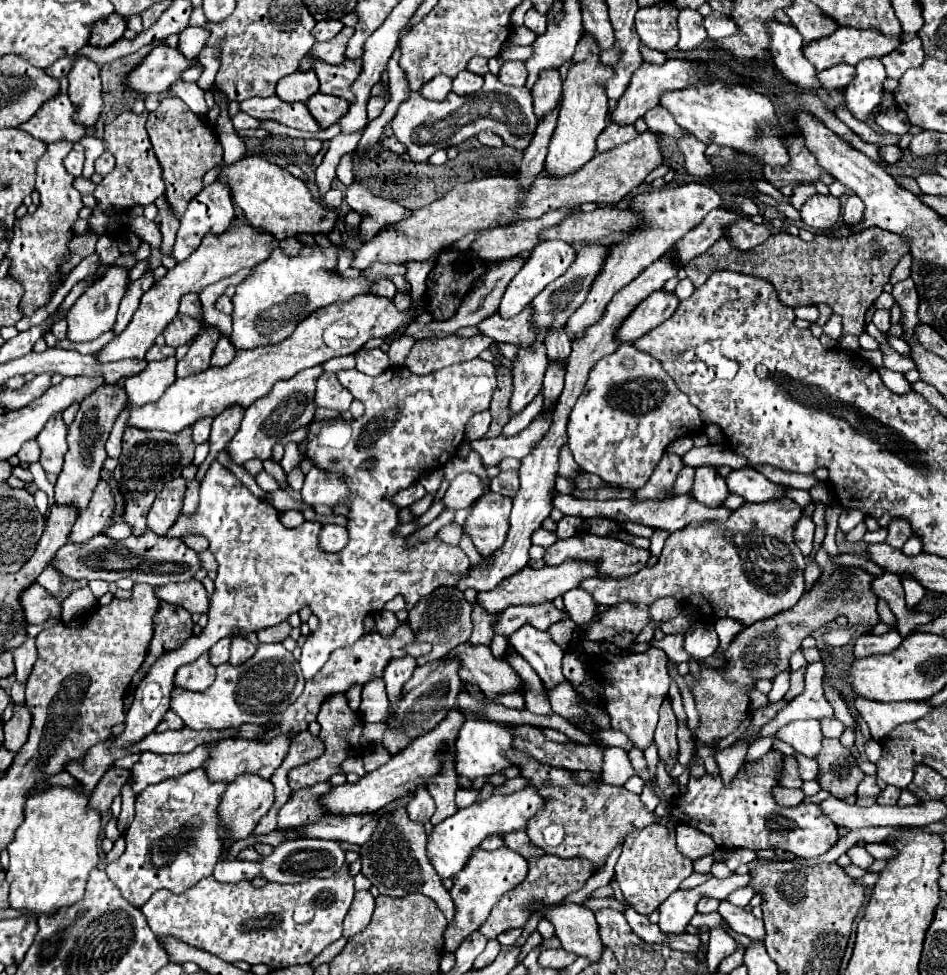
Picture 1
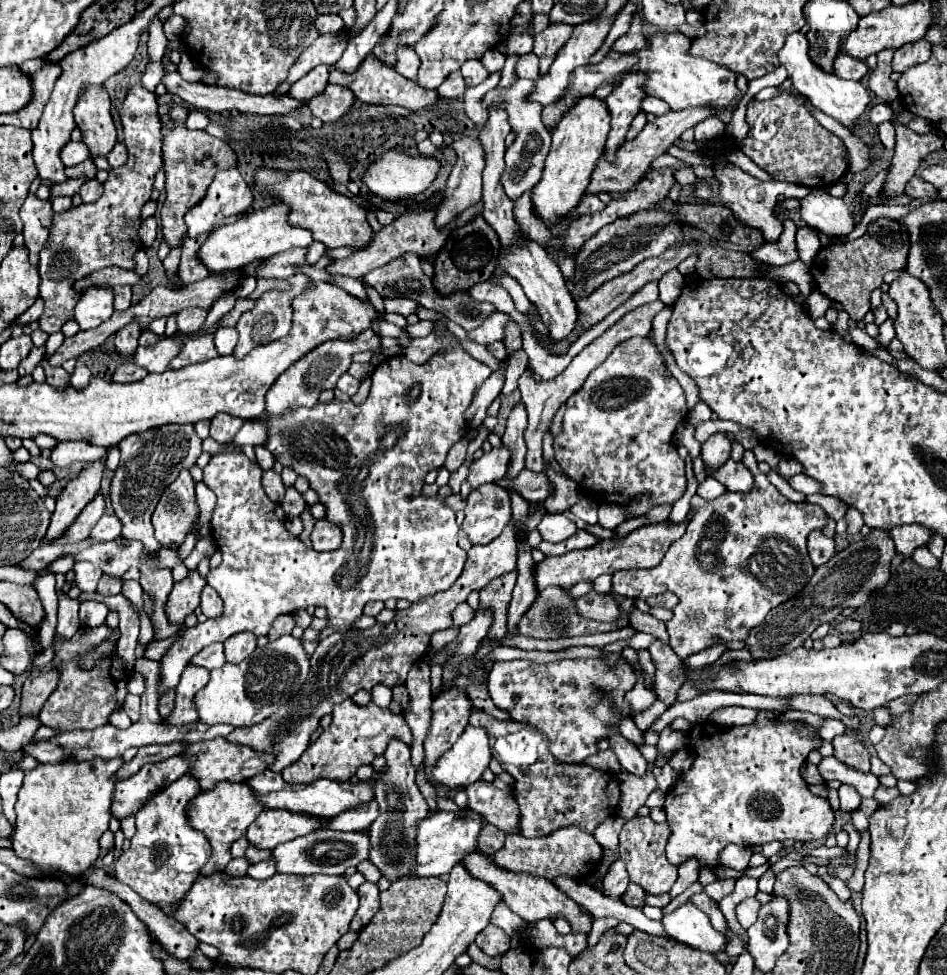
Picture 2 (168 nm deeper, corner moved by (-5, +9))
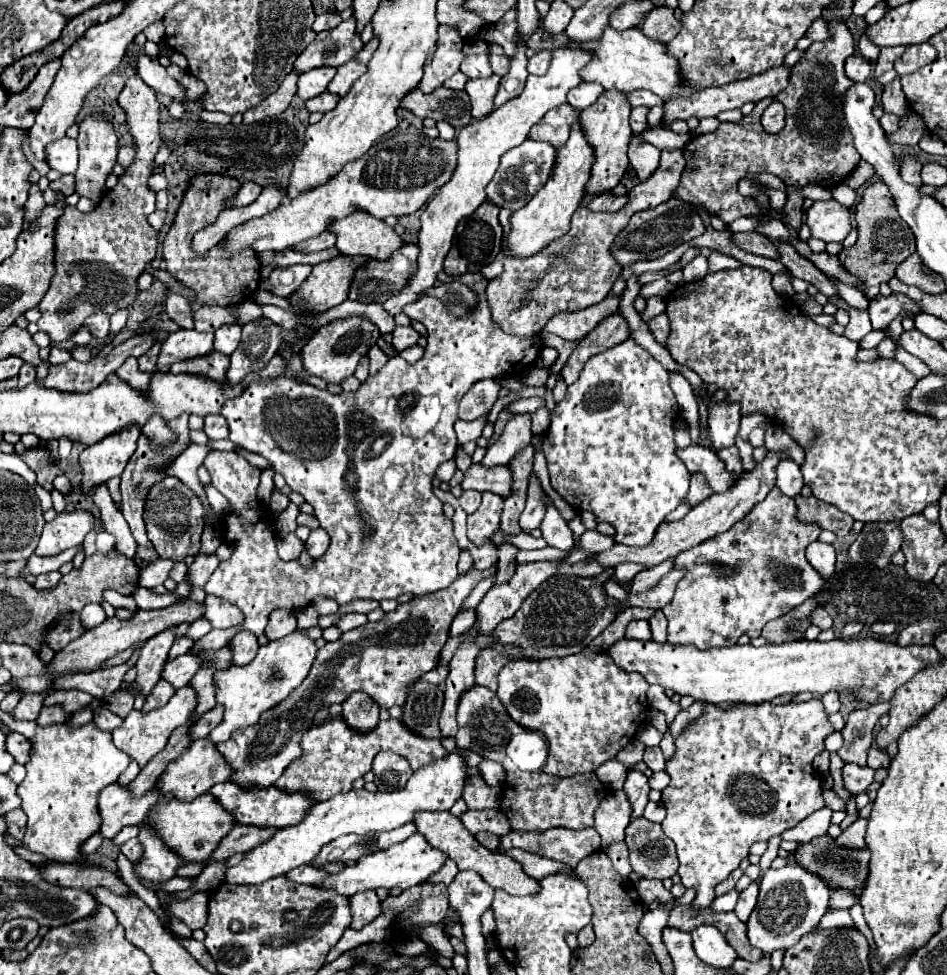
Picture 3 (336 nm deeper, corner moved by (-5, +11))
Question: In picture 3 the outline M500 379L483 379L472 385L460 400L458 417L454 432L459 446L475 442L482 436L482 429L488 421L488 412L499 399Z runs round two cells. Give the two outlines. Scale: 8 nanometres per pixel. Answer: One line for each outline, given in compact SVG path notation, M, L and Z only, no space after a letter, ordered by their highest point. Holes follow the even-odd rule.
M483 379L472 385L460 400L458 417L463 421L474 421L488 414L499 399L500 379Z
M488 414L482 415L482 417L474 421L463 421L460 418L455 421L454 432L457 435L459 446L463 446L468 442L475 442L482 436L482 429L487 424L486 421L488 421Z

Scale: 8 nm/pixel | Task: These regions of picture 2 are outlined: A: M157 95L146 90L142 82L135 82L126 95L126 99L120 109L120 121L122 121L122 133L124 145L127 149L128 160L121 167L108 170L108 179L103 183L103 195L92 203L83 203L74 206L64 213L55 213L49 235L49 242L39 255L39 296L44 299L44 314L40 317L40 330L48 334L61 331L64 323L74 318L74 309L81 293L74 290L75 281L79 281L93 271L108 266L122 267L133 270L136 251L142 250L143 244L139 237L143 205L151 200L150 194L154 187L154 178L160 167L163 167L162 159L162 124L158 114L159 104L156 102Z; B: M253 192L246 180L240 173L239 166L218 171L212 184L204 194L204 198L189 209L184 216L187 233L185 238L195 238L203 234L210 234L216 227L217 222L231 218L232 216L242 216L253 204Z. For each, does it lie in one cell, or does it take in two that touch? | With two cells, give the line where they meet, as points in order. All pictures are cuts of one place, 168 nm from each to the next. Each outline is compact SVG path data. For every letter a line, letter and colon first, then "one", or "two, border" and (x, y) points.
A: one
B: one

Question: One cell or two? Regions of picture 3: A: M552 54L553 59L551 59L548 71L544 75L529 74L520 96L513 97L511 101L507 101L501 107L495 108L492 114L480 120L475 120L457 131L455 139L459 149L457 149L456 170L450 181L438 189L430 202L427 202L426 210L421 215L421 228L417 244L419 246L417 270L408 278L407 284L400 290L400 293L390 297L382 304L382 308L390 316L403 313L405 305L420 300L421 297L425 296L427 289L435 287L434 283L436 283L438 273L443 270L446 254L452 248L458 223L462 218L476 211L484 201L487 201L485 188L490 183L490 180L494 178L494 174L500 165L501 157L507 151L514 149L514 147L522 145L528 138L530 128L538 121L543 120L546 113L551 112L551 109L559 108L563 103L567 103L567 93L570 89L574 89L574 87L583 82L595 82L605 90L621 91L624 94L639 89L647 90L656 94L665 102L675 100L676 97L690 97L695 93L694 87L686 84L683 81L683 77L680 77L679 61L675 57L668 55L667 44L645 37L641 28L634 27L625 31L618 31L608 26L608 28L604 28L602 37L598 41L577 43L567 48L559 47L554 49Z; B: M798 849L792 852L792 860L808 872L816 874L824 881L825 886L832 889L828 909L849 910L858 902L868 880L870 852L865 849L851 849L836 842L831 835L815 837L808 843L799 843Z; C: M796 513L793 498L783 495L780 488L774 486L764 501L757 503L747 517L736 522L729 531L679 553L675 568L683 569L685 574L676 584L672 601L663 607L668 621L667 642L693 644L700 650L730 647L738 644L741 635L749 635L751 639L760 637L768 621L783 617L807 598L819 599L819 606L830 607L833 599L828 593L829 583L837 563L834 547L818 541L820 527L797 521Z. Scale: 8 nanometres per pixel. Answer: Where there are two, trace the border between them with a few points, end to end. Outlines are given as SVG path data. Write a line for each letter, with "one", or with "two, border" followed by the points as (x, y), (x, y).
A: two, border (570, 46), (584, 49), (591, 54), (589, 61), (578, 72), (582, 82)
B: two, border (832, 891), (837, 888), (848, 888), (857, 897)
C: two, border (817, 540), (814, 540), (805, 549), (805, 557), (807, 562), (828, 583)

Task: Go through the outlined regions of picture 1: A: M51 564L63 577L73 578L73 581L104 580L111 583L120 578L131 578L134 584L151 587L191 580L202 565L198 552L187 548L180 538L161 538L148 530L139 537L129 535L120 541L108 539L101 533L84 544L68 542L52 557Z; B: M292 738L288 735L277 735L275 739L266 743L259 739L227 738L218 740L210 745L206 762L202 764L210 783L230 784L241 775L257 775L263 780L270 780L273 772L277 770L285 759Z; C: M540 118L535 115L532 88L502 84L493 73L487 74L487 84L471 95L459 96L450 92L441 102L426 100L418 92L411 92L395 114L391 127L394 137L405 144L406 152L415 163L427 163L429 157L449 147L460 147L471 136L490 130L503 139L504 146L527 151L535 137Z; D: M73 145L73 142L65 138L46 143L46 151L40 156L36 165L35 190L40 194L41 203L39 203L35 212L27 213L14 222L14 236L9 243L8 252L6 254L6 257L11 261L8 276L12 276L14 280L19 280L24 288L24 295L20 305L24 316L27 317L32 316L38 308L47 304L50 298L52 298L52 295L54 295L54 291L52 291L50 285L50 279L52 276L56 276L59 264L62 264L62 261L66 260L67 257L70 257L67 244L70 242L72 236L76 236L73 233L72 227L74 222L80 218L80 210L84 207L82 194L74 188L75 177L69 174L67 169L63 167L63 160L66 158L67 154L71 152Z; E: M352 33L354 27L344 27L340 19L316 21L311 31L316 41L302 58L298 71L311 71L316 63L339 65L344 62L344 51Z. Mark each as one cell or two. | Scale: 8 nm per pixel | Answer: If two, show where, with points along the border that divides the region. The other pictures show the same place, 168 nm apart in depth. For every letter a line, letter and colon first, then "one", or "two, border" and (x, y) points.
A: one
B: one
C: one
D: one
E: two, border (344, 27), (333, 37), (316, 41)

